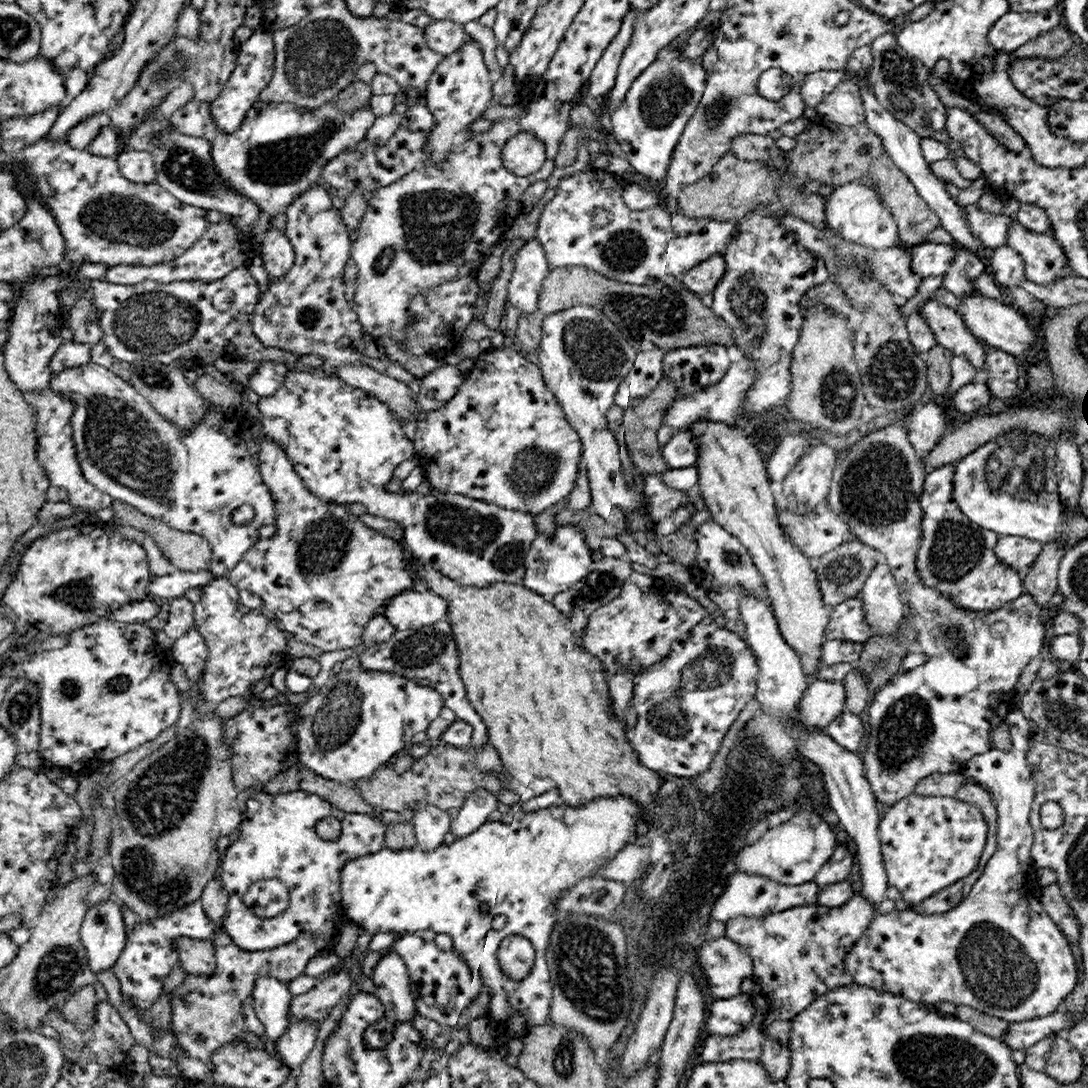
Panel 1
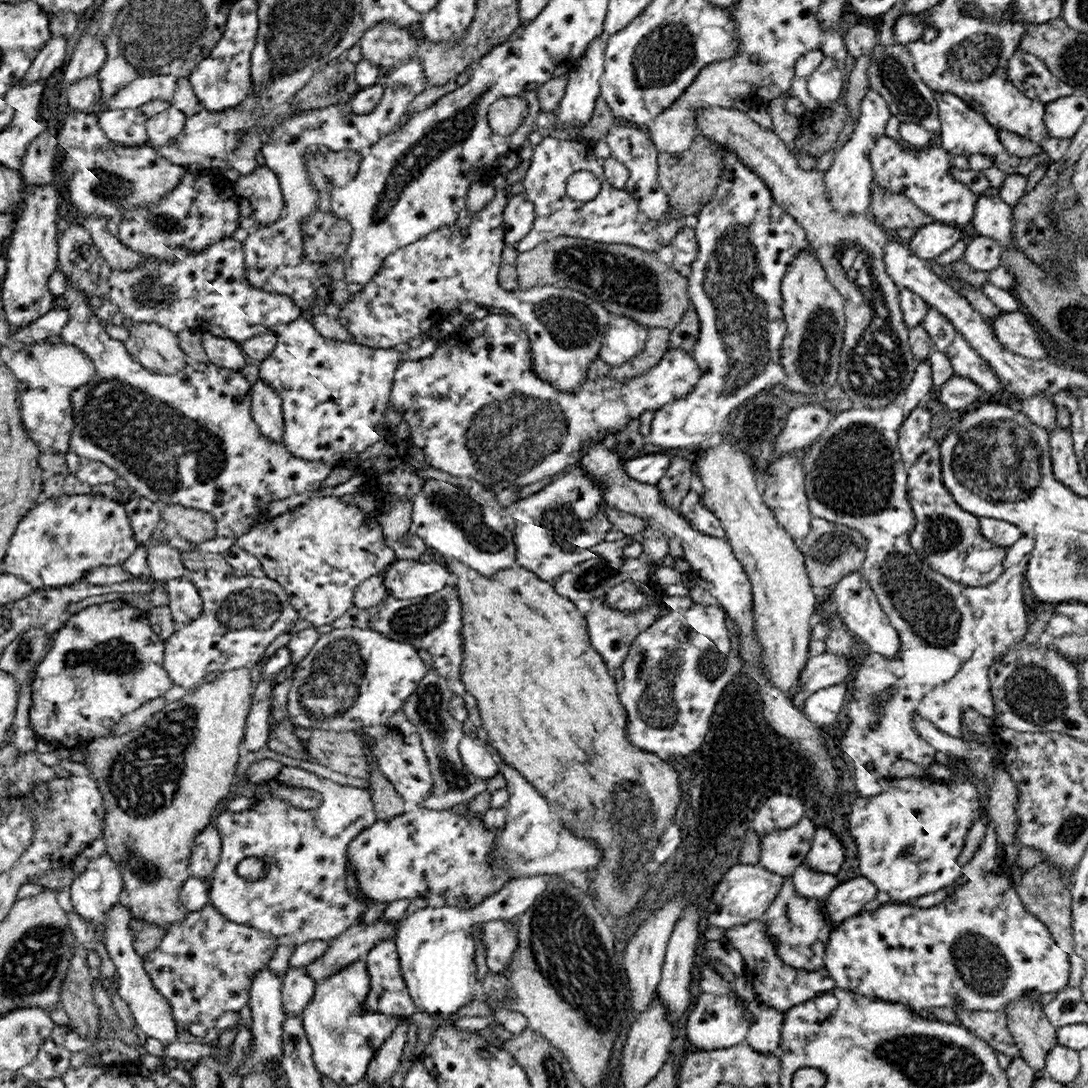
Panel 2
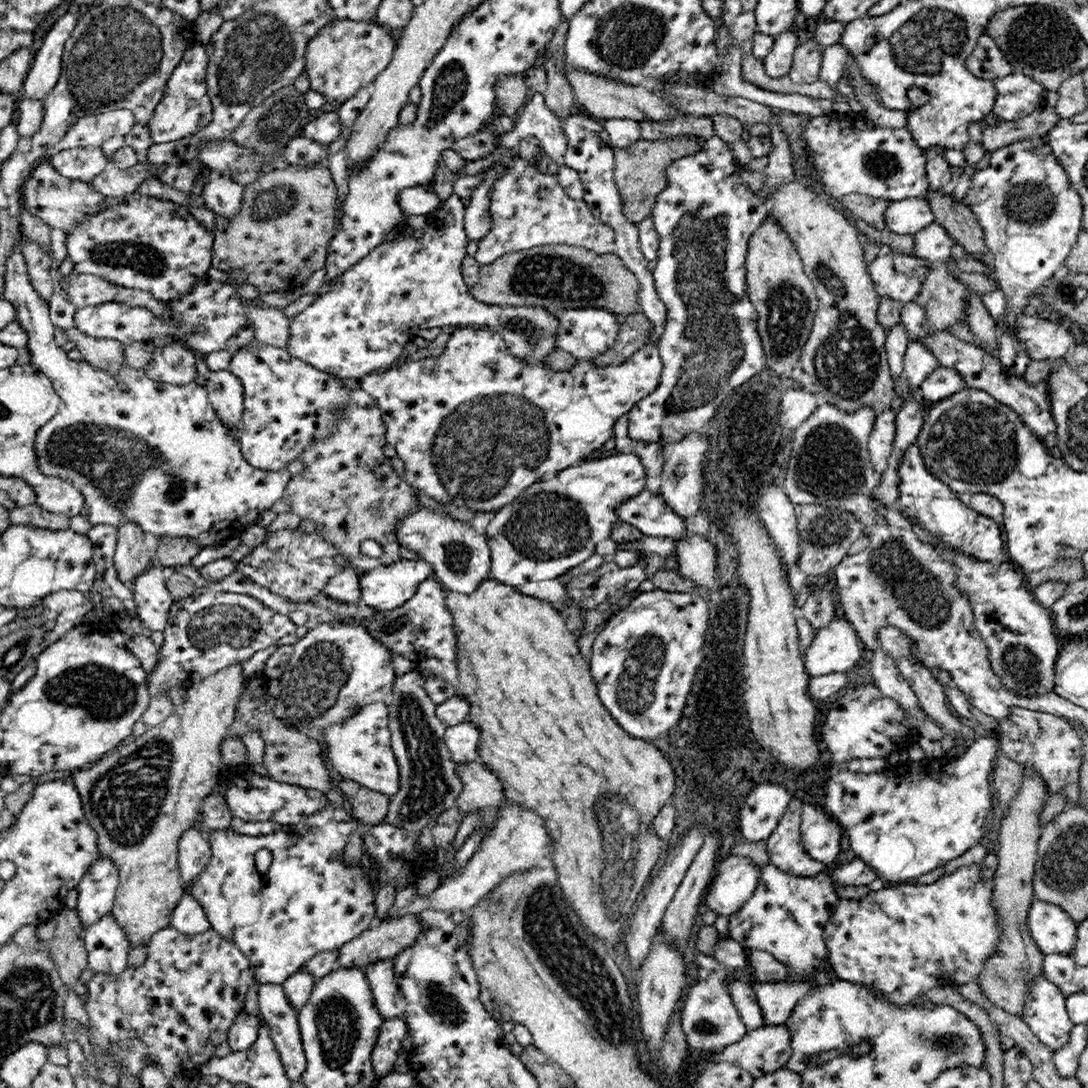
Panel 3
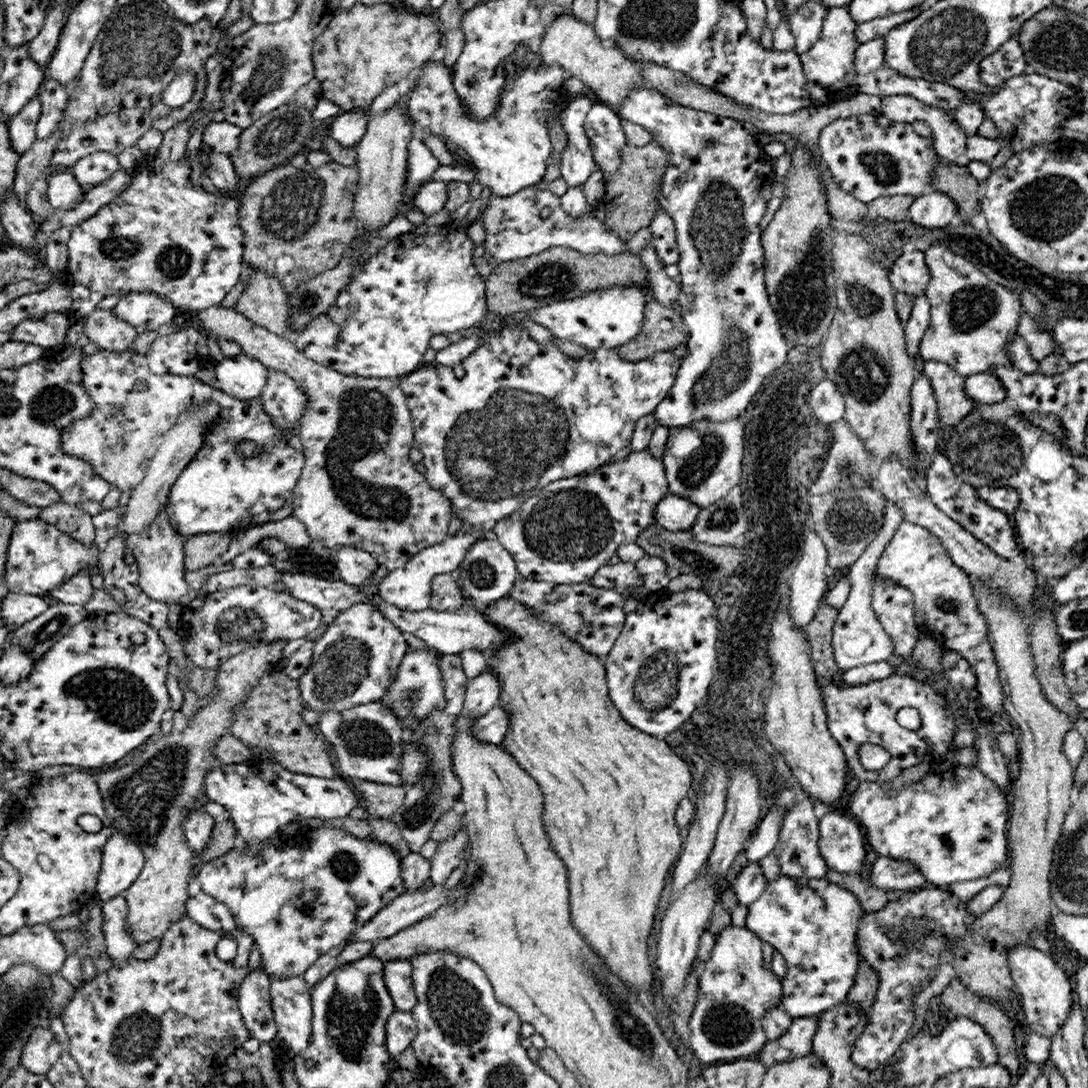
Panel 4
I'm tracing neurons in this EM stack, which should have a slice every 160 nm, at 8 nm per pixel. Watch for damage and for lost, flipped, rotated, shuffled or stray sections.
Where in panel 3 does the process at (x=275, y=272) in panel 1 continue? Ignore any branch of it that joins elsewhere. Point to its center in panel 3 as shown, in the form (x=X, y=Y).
(x=224, y=195)

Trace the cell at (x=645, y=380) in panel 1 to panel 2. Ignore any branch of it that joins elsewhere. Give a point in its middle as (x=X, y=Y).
(x=625, y=340)

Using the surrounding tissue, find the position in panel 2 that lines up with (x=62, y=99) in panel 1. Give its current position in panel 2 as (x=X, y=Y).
(x=54, y=57)

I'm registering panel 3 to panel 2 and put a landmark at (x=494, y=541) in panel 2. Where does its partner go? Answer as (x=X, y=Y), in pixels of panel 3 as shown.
(x=466, y=545)

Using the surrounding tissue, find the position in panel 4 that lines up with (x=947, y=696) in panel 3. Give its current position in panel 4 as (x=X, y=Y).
(x=965, y=700)

